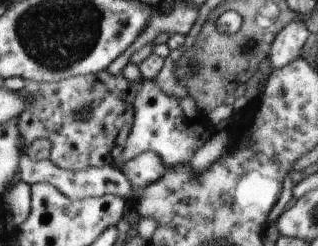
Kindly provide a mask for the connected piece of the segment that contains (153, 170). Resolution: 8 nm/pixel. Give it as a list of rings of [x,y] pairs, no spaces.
[[[147,151],[123,165],[121,172],[132,182],[132,198],[138,200],[152,184],[167,174],[167,168],[156,152]]]

